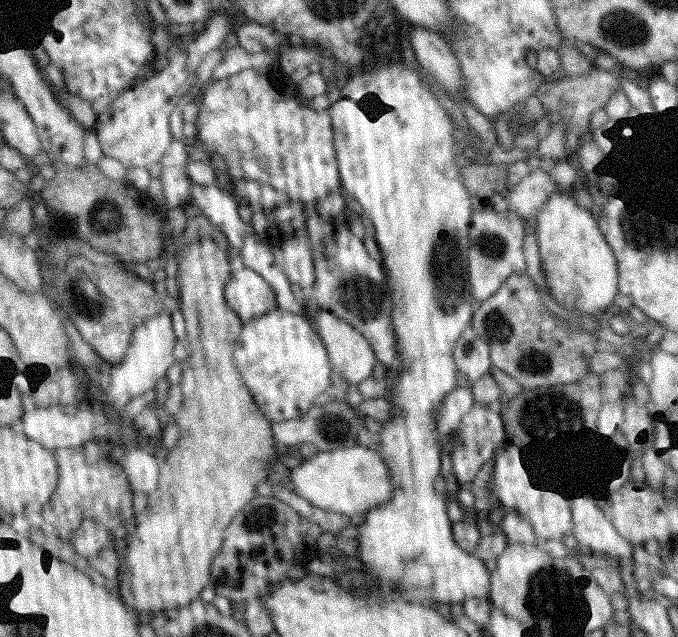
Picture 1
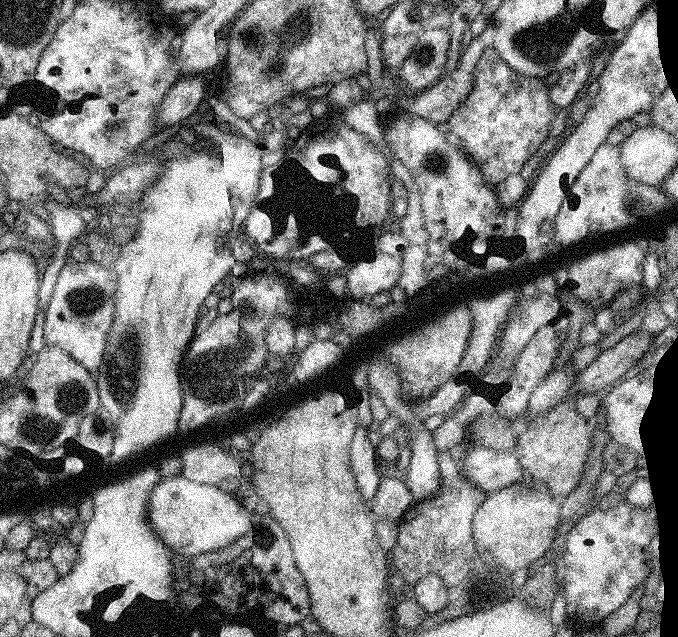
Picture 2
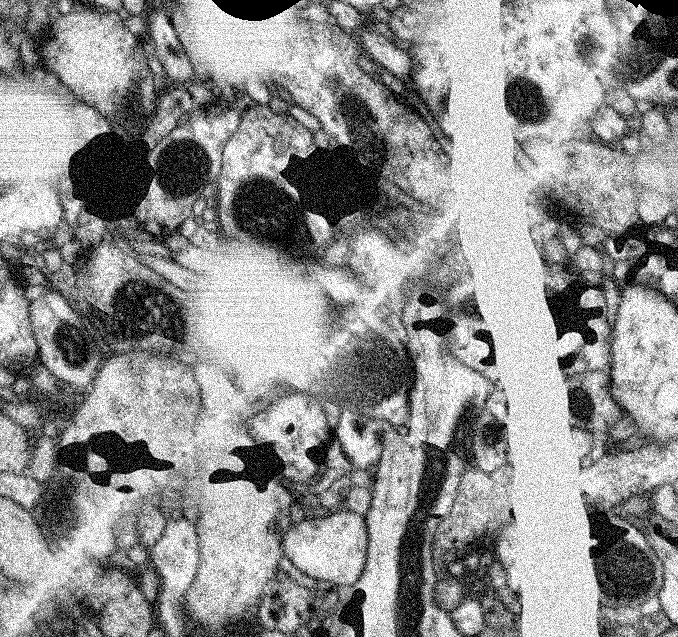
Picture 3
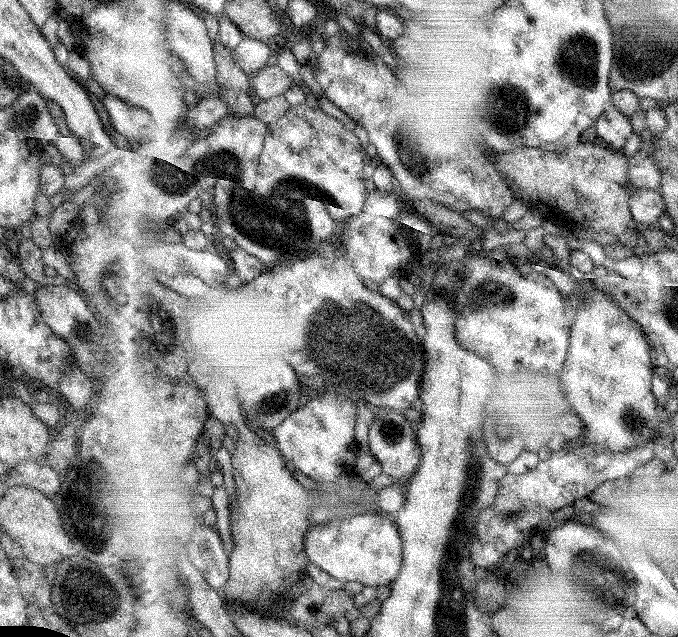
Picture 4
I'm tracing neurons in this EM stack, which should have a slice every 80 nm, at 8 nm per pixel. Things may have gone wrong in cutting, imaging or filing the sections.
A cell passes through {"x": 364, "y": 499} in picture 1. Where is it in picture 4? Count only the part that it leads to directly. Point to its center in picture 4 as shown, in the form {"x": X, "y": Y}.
{"x": 366, "y": 549}

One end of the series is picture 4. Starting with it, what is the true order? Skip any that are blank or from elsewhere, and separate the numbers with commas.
4, 3, 2, 1

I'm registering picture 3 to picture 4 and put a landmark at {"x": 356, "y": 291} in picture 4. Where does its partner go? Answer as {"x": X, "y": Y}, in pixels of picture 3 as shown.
{"x": 355, "y": 291}

